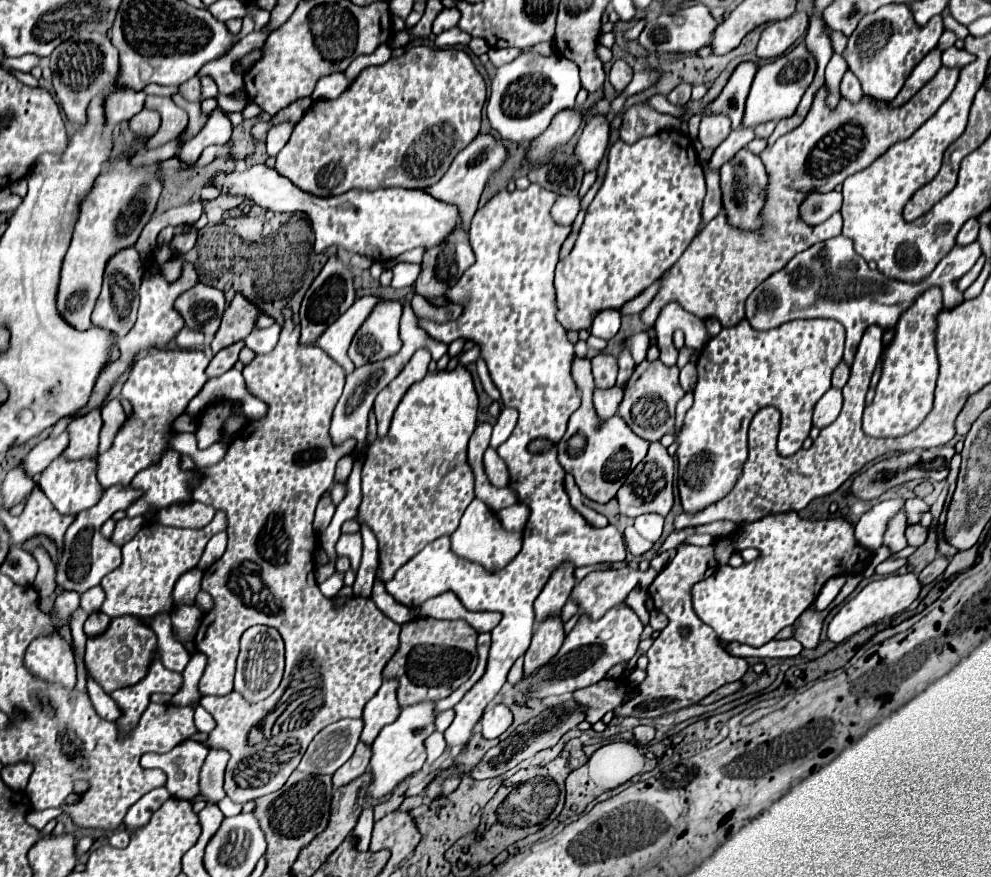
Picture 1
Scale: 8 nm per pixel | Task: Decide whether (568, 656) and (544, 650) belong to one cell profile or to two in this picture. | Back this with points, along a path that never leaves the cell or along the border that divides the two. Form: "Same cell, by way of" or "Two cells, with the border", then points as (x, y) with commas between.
Two cells, with the border (523, 675), (526, 675), (527, 677), (531, 676), (538, 668), (544, 667), (544, 664), (547, 664), (560, 651), (564, 638), (566, 637), (566, 633)

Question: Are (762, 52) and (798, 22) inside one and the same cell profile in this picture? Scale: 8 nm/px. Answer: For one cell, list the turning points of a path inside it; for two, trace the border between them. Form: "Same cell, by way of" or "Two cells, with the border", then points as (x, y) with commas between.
Same cell, by way of (785, 40)

